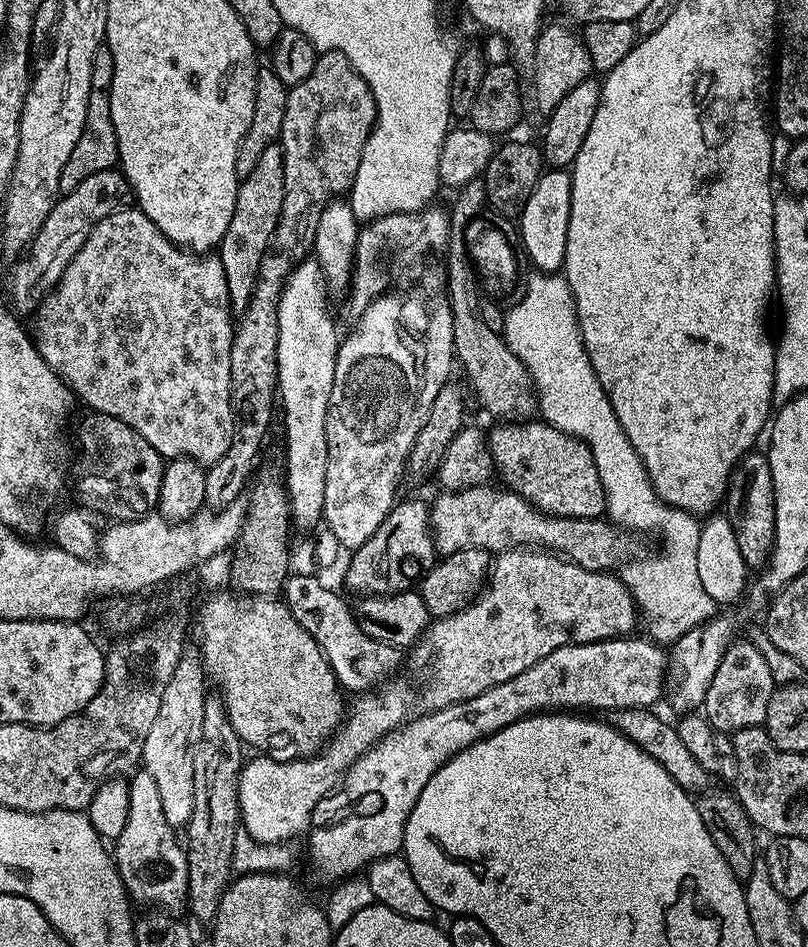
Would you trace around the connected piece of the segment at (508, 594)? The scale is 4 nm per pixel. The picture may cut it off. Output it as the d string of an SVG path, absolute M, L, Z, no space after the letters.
M510 548L499 553L491 561L488 579L476 599L452 616L433 619L420 639L407 649L402 668L408 671L408 676L393 675L383 686L357 695L319 752L302 760L271 760L269 756L256 754L249 764L247 761L241 767L236 783L236 801L240 803L243 831L257 844L281 844L291 841L291 836L303 837L312 823L312 811L323 796L339 785L349 766L362 758L362 754L366 754L366 750L370 750L382 737L407 724L417 713L442 710L446 706L466 702L482 694L482 690L490 690L490 686L498 686L498 682L510 682L514 674L530 670L534 662L567 644L589 644L627 637L635 624L638 624L636 602L619 575L611 571L586 570L573 560L566 560L563 555L547 550Z

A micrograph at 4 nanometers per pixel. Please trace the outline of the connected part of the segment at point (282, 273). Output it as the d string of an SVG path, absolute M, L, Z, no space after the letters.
M320 52L316 57L316 65L314 70L310 74L310 78L306 78L302 82L291 85L288 90L288 101L286 102L286 118L282 118L282 130L280 131L279 145L280 149L284 152L284 177L286 178L286 186L284 187L284 197L282 198L282 214L278 218L278 226L276 227L276 233L272 239L272 246L267 256L262 258L262 266L258 270L258 282L254 286L254 294L250 298L250 302L244 311L239 315L239 318L235 321L234 331L232 333L232 349L230 350L230 386L232 387L232 412L236 416L236 431L232 438L232 445L230 450L226 450L226 454L222 454L222 458L218 462L207 465L204 477L206 478L206 494L204 503L209 509L219 510L225 508L228 504L237 503L239 496L245 491L244 479L247 478L248 474L252 470L252 459L260 452L260 439L264 436L264 424L263 420L267 418L272 412L272 404L274 408L274 393L277 391L276 387L276 351L278 350L278 302L280 301L280 295L284 289L284 282L288 279L288 275L291 274L293 268L300 263L301 260L305 259L312 252L312 243L314 242L314 234L316 233L316 227L318 226L318 218L322 214L324 205L329 200L333 199L334 194L344 194L349 191L354 182L354 174L358 174L358 162L362 158L362 150L366 146L368 136L372 132L372 127L376 125L376 103L370 90L368 89L368 83L360 77L355 70L352 69L352 65L348 63L348 59L345 58L340 52Z

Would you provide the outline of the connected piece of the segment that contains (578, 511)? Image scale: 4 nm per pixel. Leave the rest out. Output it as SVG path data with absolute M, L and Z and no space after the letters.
M540 418L500 422L495 426L493 432L487 433L488 449L495 471L504 479L505 489L518 493L549 516L595 520L605 515L602 478L598 478L594 454L582 441Z

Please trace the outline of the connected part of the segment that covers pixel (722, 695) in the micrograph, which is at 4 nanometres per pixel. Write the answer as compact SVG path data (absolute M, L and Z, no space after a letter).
M737 638L722 654L718 670L714 670L714 682L710 682L710 690L706 690L702 705L703 715L720 734L733 734L746 727L761 726L766 718L773 687L772 668L767 658L750 641Z

